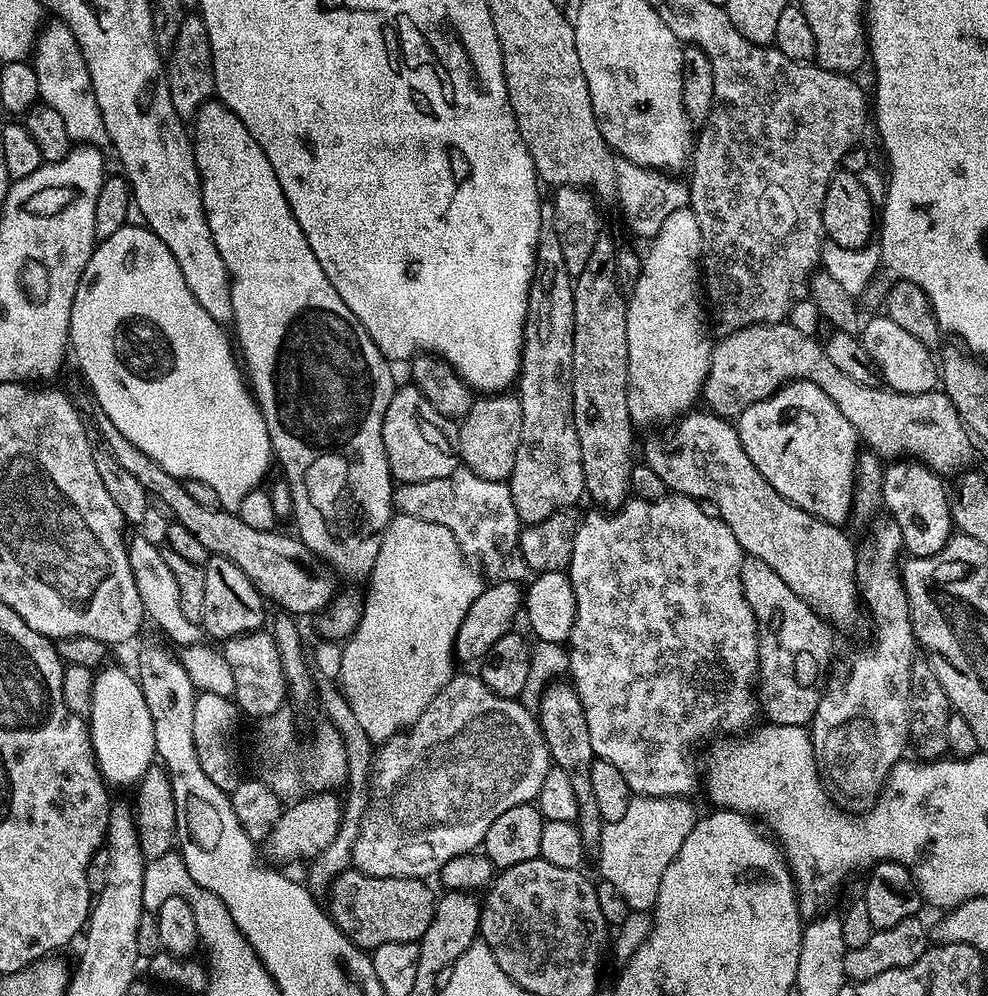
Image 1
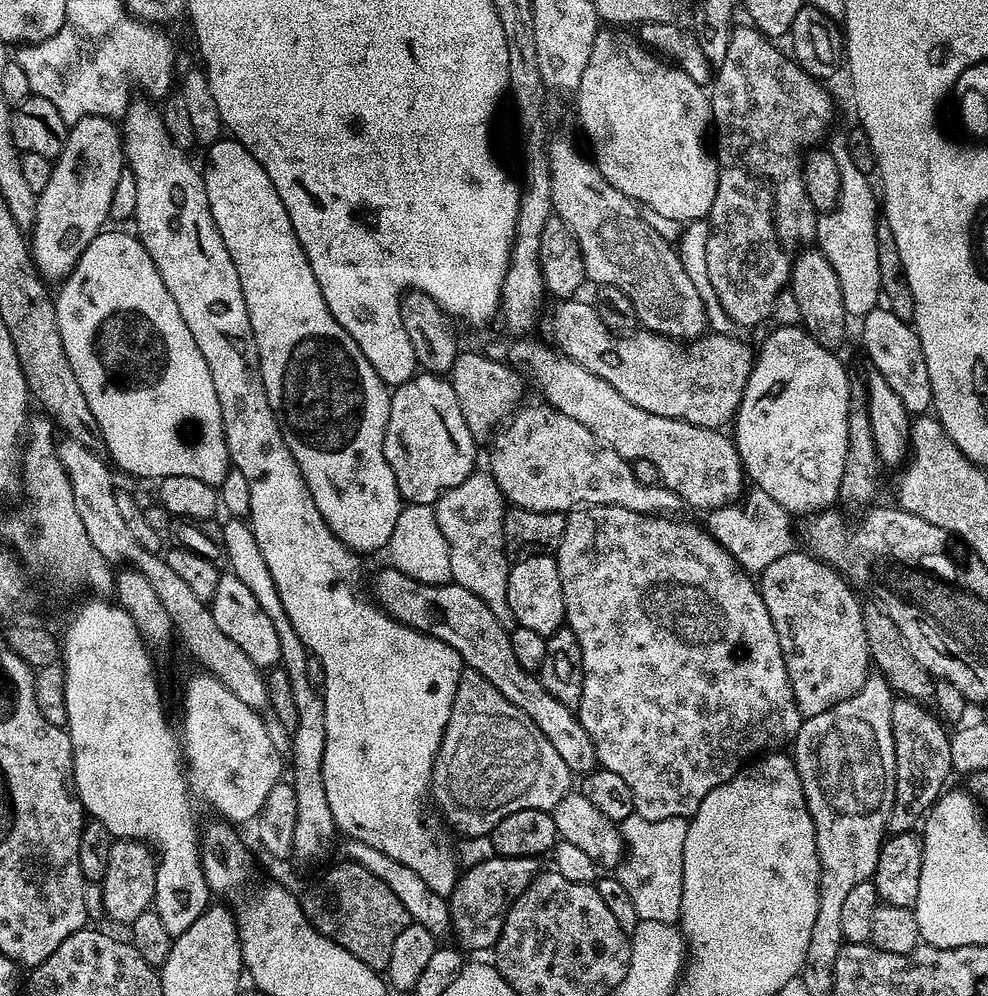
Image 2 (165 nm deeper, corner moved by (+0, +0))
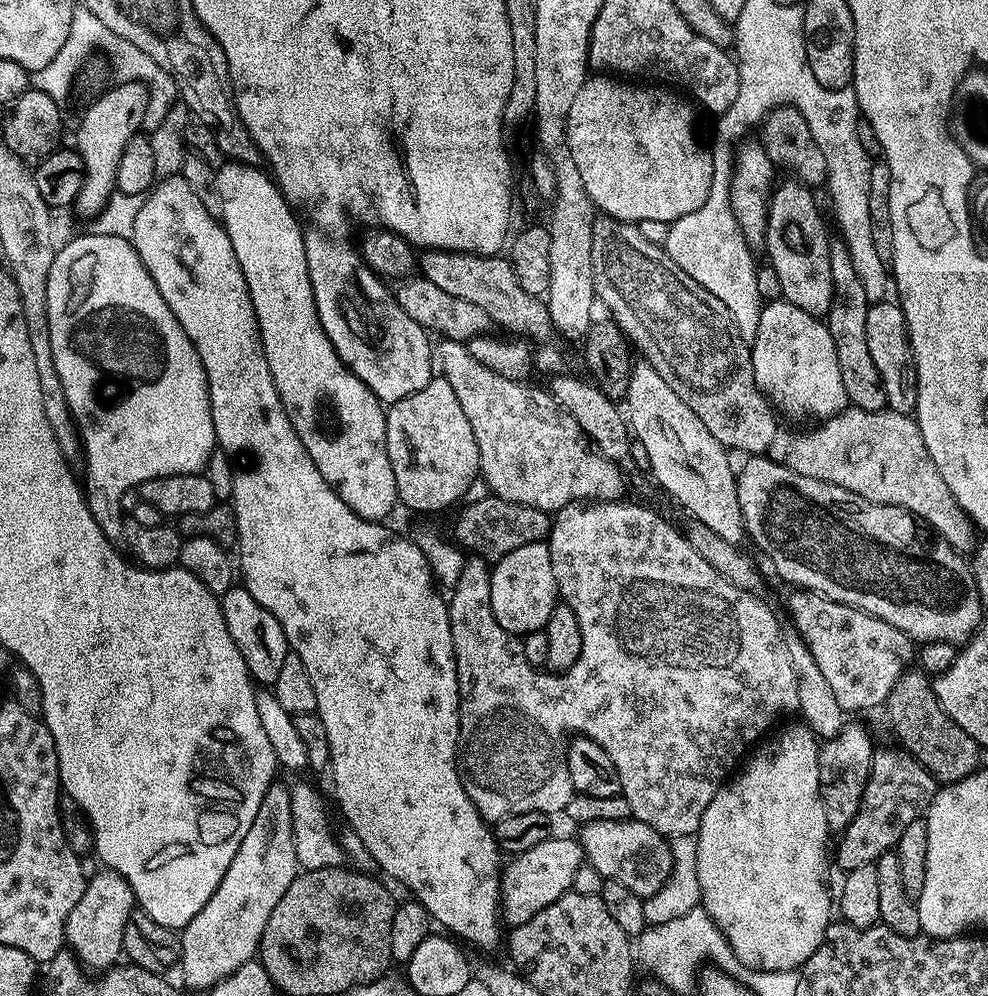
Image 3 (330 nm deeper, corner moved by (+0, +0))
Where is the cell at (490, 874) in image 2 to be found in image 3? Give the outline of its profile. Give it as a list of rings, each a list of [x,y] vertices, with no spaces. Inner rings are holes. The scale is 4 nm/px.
[[[549,835],[546,842],[538,842],[538,846],[530,846],[530,850],[515,853],[509,859],[512,861],[503,865],[500,874],[500,914],[509,929],[522,926],[522,922],[530,922],[538,910],[550,906],[550,902],[558,902],[558,898],[573,891],[574,876],[586,864],[584,851],[579,839],[556,835]]]

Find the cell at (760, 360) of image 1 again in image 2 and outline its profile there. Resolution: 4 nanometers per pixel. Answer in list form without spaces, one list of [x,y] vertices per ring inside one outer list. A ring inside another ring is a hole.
[[[581,298],[573,299],[557,299],[552,308],[552,317],[548,320],[548,328],[552,331],[551,343],[555,345],[560,352],[568,356],[578,366],[585,367],[590,370],[590,374],[598,374],[598,378],[602,378],[602,382],[610,382],[610,386],[614,386],[614,390],[618,390],[618,394],[622,394],[622,398],[626,398],[626,402],[634,402],[634,406],[638,406],[638,410],[650,410],[650,414],[662,414],[666,418],[678,418],[690,422],[694,426],[702,426],[703,428],[723,429],[723,424],[731,425],[736,418],[736,411],[740,408],[740,403],[744,397],[744,391],[748,385],[748,379],[752,373],[754,363],[754,348],[751,348],[744,340],[739,340],[736,334],[708,334],[703,338],[697,338],[685,347],[681,341],[671,339],[666,336],[657,336],[655,332],[647,330],[633,330],[627,334],[614,334],[606,326],[606,322],[602,322],[602,318],[598,314],[595,303],[588,304]]]

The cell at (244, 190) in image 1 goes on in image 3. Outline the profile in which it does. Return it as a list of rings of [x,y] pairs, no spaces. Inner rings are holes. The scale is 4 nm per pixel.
[[[224,162],[219,167],[214,172],[216,193],[220,199],[218,216],[225,234],[230,238],[230,246],[234,246],[238,266],[246,278],[246,286],[260,327],[266,366],[270,366],[270,374],[274,378],[274,386],[278,390],[282,406],[302,446],[306,446],[306,454],[314,458],[314,466],[342,498],[342,502],[346,502],[346,506],[350,506],[350,510],[354,510],[354,514],[358,514],[363,520],[387,521],[387,516],[391,514],[392,507],[397,507],[398,501],[394,470],[390,466],[384,441],[386,408],[341,362],[330,338],[322,330],[306,266],[304,232],[296,221],[296,214],[280,189],[270,186],[269,175],[260,173],[259,167],[239,162]]]

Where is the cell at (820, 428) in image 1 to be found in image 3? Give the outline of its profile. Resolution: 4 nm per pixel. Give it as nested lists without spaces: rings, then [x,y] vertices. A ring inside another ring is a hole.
[[[783,298],[767,301],[761,307],[758,330],[756,337],[750,342],[750,347],[756,384],[781,413],[793,412],[796,416],[827,418],[837,416],[849,407],[846,386],[842,386],[842,370],[838,370],[834,338],[830,338],[830,330],[823,319],[806,314],[806,310],[798,310],[798,306]]]

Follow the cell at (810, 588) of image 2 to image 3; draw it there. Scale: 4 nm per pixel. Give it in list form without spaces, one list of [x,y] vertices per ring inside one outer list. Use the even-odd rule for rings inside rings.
[[[796,590],[791,594],[788,610],[796,622],[795,631],[837,695],[841,710],[851,714],[884,706],[890,690],[894,690],[898,678],[909,671],[911,664],[908,663],[914,660],[912,637],[861,608],[834,602],[816,592]]]

